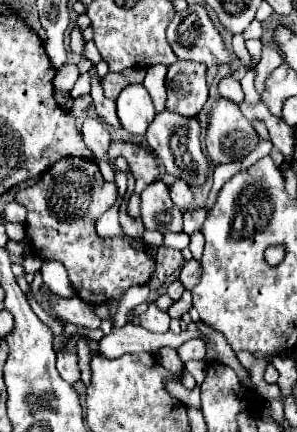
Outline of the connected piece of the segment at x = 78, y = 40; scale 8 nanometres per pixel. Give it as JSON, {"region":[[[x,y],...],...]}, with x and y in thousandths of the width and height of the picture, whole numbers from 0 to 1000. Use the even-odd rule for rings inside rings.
{"region":[[[246,58],[239,67],[239,81],[232,81],[232,95],[239,95],[239,113],[259,123],[259,127],[286,127],[286,90],[279,90],[279,67]]]}

